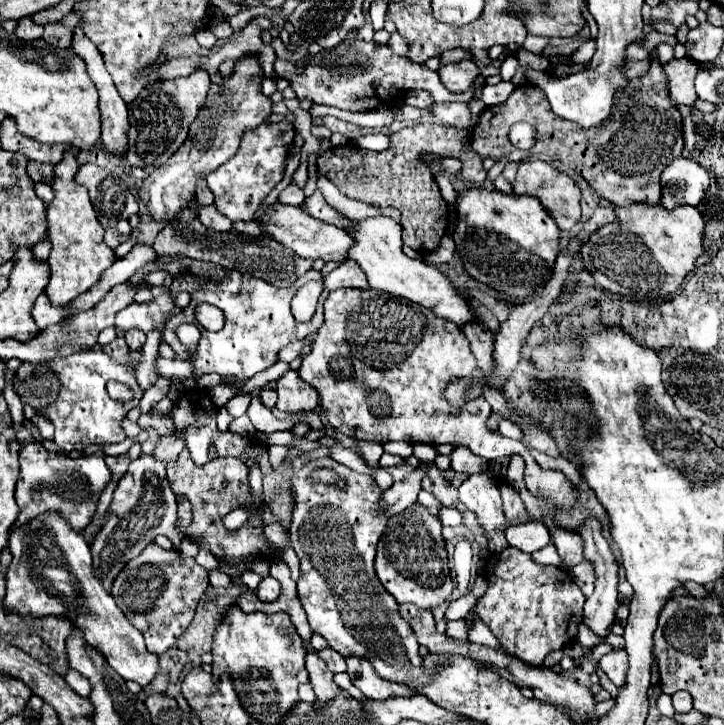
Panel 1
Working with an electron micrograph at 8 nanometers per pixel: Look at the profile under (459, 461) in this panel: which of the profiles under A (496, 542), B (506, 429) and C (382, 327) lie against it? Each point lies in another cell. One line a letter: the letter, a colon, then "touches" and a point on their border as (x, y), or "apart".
A: touches (479, 472)
B: apart
C: touches (473, 452)

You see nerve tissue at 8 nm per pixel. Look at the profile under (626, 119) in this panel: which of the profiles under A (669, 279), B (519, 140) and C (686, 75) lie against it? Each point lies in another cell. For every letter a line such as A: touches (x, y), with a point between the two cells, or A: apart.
A: touches (635, 203)
B: touches (517, 146)
C: touches (666, 86)

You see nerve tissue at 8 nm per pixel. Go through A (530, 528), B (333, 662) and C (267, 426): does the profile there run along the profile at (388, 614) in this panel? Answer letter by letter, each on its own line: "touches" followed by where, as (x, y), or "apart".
A: apart
B: touches (336, 651)
C: apart

